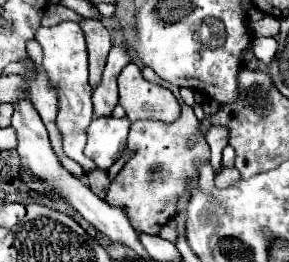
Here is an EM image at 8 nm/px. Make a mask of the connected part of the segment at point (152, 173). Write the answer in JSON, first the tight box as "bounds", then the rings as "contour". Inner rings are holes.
{"bounds":[106,68,210,234],"contour":[[[144,68],[142,74],[148,82],[168,86],[172,92],[176,92],[176,100],[182,112],[178,120],[172,124],[158,122],[158,120],[132,122],[130,134],[128,134],[128,148],[136,150],[136,154],[126,162],[126,166],[112,180],[110,188],[106,190],[106,202],[112,206],[124,206],[132,226],[138,232],[158,234],[158,228],[162,228],[166,220],[174,218],[176,202],[184,192],[184,186],[198,174],[196,162],[210,158],[210,146],[198,134],[202,132],[200,120],[196,118],[194,110],[188,104],[184,104],[184,100],[180,98],[180,90],[172,84],[166,84],[164,80],[158,80],[156,72],[150,68]]]}

